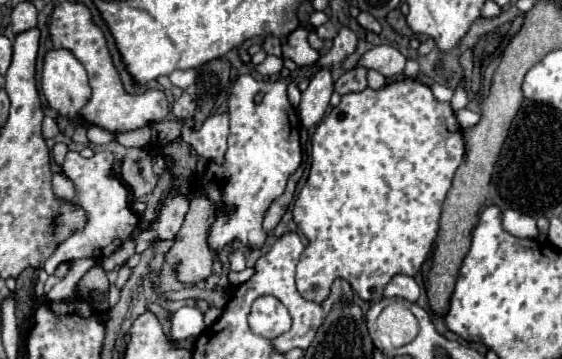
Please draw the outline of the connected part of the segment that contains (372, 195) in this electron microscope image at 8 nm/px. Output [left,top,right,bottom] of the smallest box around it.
[294,78,464,302]

